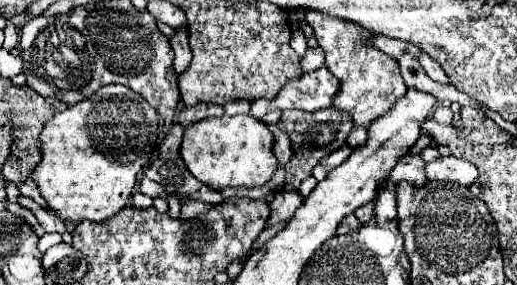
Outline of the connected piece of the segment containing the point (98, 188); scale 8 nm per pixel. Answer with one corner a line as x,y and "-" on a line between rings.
110,84
102,86
94,96
70,106
68,110
54,116
42,130
44,160
34,170
34,182
46,198
52,212
58,212
68,222
102,222
116,216
130,204
132,188
136,186
138,174
152,164
152,156
158,148
158,110
150,106
140,94
126,86

